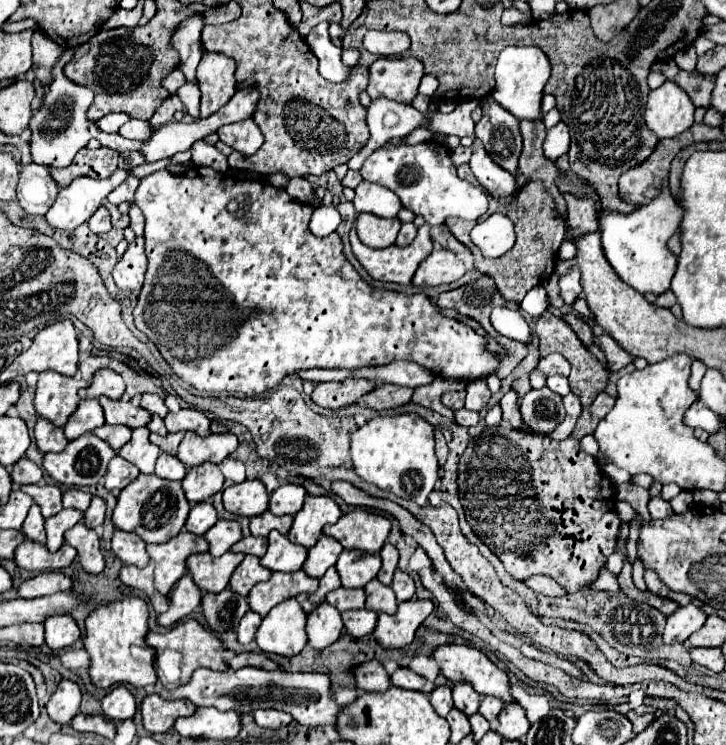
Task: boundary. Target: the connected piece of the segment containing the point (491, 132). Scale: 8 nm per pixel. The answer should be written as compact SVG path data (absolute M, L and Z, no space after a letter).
M491 97L481 107L483 119L475 127L475 135L483 141L491 159L515 175L519 171L521 155L519 121Z

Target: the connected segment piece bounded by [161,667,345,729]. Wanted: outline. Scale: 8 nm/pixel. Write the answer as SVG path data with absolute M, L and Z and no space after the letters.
M243 667L237 671L213 671L199 669L191 677L191 683L177 687L175 691L161 691L167 699L189 699L197 707L217 707L221 711L235 709L239 713L253 713L257 709L279 709L289 713L295 721L305 727L321 729L325 725L337 729L337 719L345 705L339 705L331 691L331 679L327 673L291 673L291 671L265 671L257 667Z

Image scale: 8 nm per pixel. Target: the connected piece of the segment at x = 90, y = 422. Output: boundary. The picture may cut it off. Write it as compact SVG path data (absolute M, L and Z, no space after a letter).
M83 399L75 409L75 413L71 415L71 419L67 419L67 425L63 427L65 437L73 441L83 433L101 427L103 423L105 419L103 419L103 407L99 405L99 399Z

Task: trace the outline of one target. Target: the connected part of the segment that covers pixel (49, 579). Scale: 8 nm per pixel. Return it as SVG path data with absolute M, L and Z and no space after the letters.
M51 571L51 573L39 573L33 579L27 579L21 587L19 587L19 597L31 599L31 597L45 597L45 595L53 595L59 591L71 591L73 587L73 579L67 577L61 571Z

